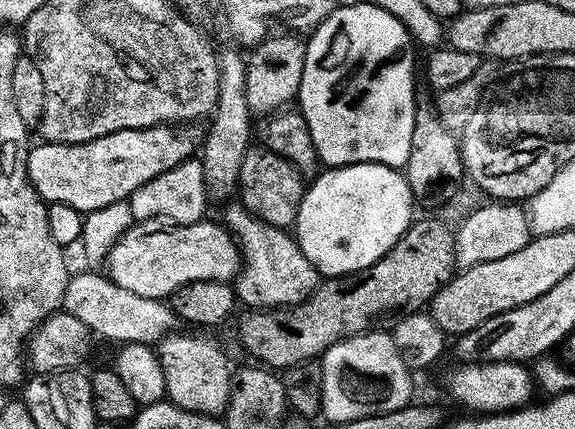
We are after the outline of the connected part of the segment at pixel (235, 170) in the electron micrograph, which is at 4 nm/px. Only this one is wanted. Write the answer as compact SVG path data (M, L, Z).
M238 50L235 51L225 53L223 51L220 54L219 97L211 115L210 122L212 123L208 133L206 131L204 134L201 145L200 163L203 167L207 193L212 200L223 198L226 200L236 192L241 164L253 141L251 139L253 119L248 109L247 86L245 85L246 60Z

